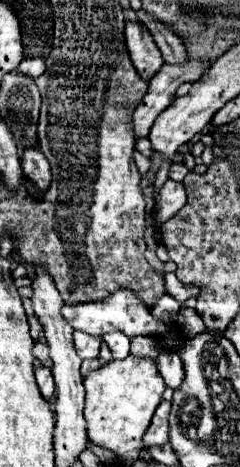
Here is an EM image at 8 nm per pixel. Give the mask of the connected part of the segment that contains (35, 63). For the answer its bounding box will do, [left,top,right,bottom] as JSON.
[17,57,45,79]

